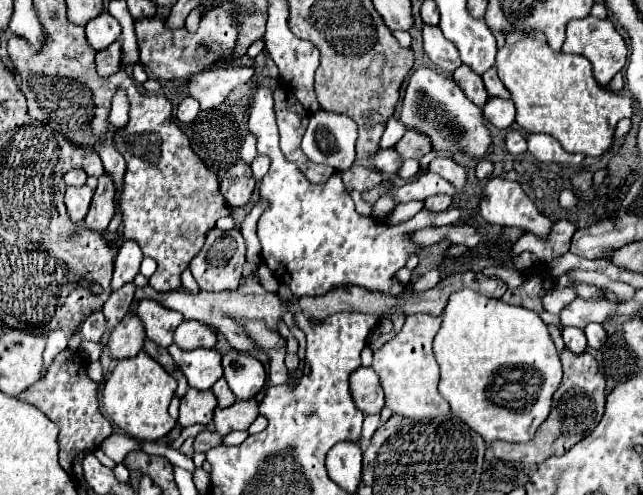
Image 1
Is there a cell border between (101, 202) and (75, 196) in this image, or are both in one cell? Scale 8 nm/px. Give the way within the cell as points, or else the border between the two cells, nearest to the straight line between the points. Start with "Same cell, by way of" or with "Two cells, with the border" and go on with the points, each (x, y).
Two cells, with the border (84, 225), (84, 219), (88, 214), (90, 203), (92, 202), (92, 197), (94, 196), (94, 190)

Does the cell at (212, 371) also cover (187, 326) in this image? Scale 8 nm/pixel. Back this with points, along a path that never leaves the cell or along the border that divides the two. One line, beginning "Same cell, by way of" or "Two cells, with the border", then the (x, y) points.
Two cells, with the border (173, 344), (176, 344), (180, 349), (182, 349), (182, 351), (193, 351), (201, 348), (209, 350), (215, 349)

